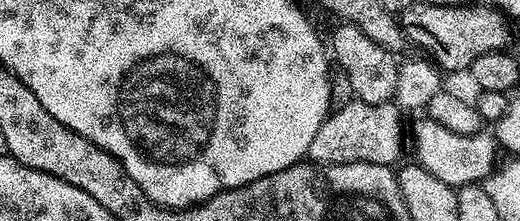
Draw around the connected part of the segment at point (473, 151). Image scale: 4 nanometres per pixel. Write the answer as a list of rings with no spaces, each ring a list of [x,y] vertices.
[[[424,118],[415,124],[415,152],[419,155],[416,156],[417,163],[422,168],[429,170],[433,178],[441,178],[441,182],[452,186],[482,182],[497,168],[497,141],[490,131],[480,130],[466,136],[457,134],[430,118]]]

